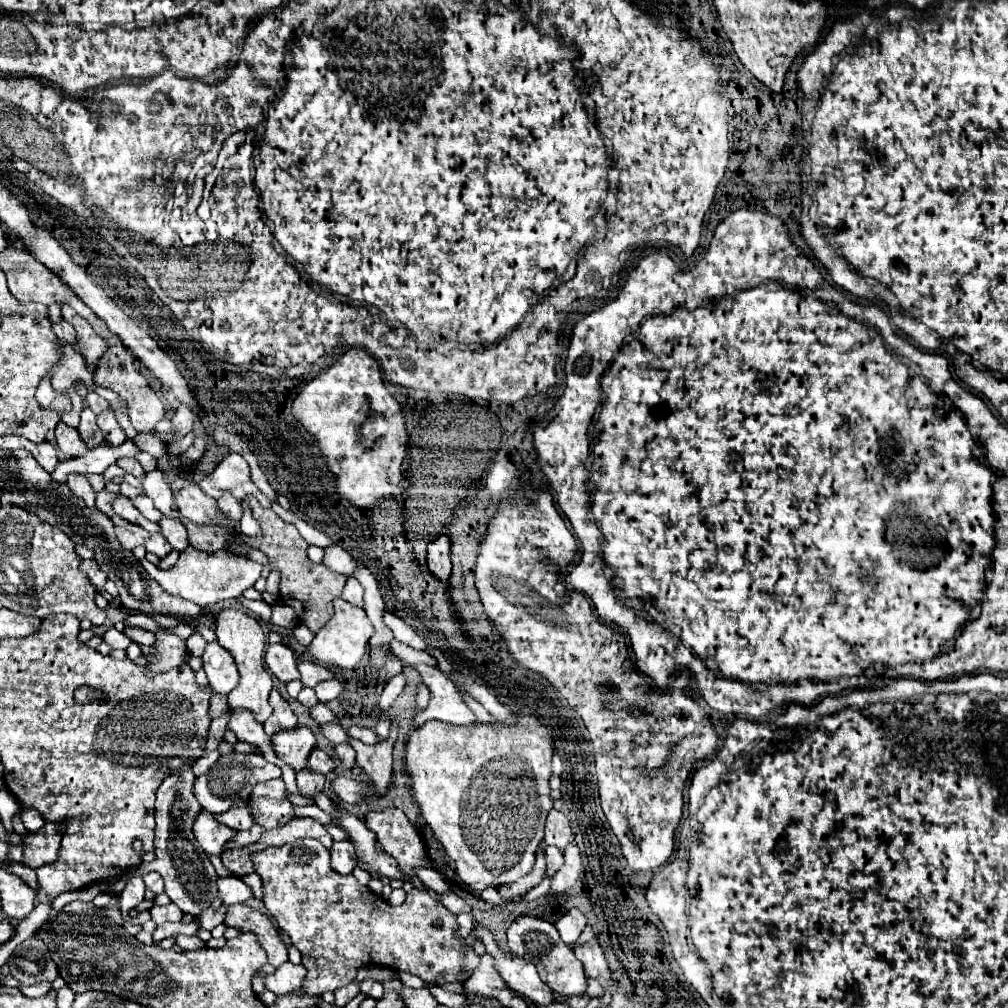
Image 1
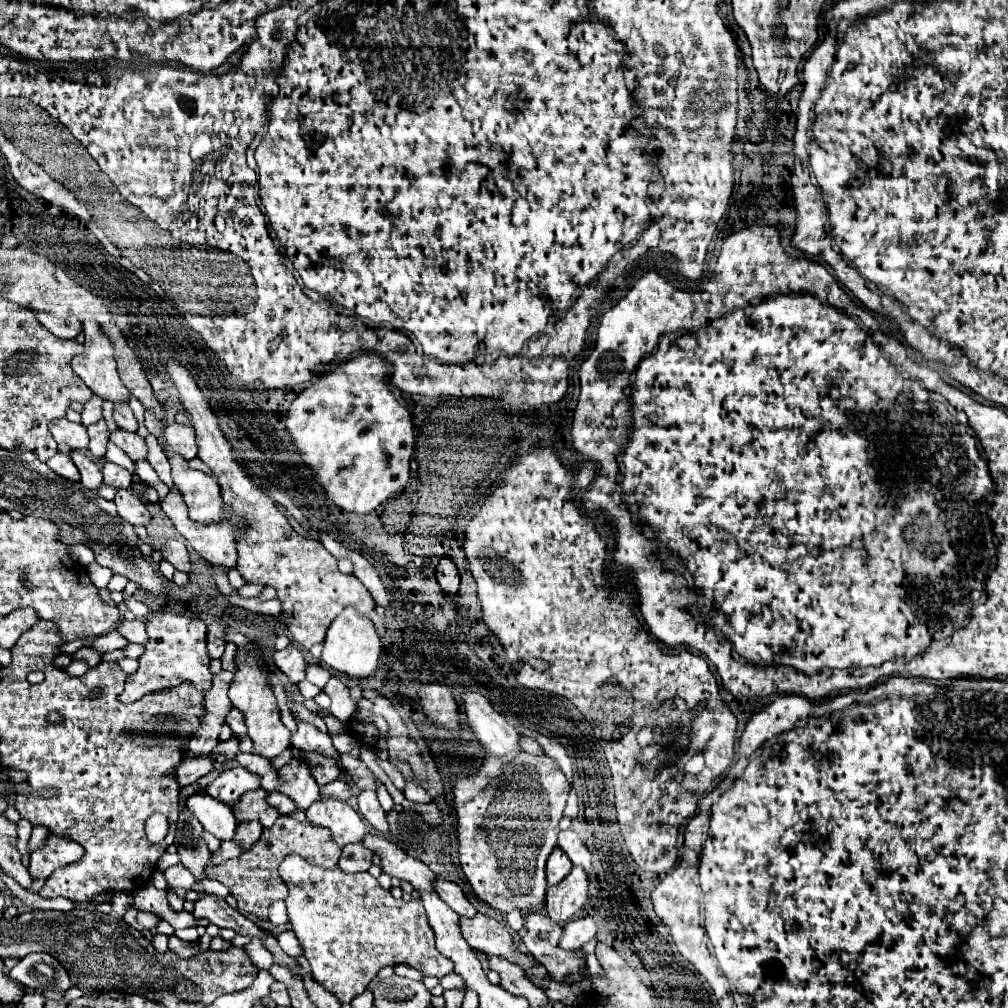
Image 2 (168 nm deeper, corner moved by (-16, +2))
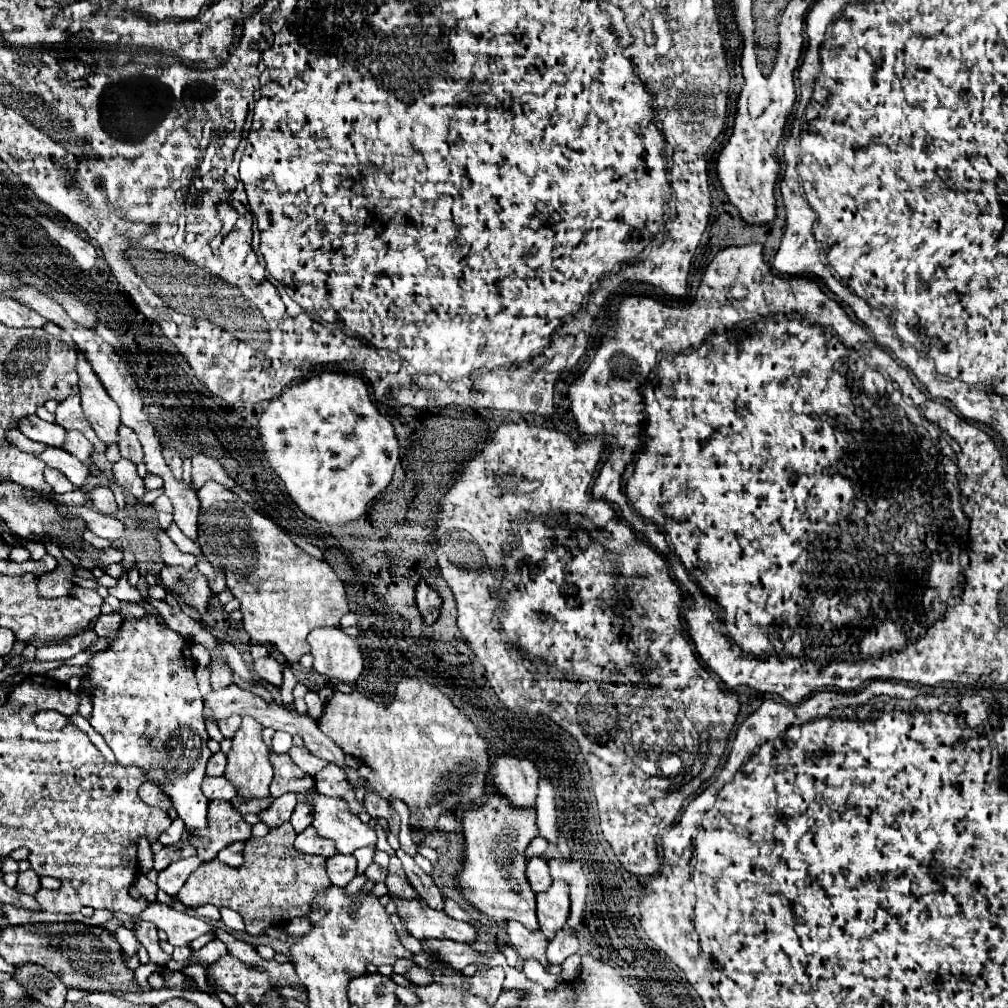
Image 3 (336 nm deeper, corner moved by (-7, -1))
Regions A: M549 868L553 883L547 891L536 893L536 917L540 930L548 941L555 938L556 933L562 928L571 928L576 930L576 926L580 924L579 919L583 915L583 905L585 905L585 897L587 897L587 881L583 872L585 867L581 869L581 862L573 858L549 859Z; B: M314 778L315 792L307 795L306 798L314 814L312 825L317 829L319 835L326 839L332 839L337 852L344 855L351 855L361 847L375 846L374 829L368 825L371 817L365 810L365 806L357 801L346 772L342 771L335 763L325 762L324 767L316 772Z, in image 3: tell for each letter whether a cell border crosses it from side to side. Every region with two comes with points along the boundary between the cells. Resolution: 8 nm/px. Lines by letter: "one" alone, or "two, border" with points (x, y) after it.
A: two, border (553, 880), (563, 880), (569, 887), (569, 914), (565, 924), (567, 926)
B: two, border (314, 792), (341, 797), (349, 809), (367, 823)

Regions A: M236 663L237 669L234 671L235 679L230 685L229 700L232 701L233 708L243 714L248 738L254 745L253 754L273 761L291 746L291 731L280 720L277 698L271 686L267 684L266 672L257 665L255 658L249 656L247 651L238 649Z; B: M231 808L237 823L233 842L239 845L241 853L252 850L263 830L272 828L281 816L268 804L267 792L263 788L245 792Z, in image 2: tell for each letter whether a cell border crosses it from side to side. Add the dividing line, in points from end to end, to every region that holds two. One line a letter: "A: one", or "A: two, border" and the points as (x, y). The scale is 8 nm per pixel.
A: one
B: two, border (237, 824), (247, 820), (257, 820), (263, 829)

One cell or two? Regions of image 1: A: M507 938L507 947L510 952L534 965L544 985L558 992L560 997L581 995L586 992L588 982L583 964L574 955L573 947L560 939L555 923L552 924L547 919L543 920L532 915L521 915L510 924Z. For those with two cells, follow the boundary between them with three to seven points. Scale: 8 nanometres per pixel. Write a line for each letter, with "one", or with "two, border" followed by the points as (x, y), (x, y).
A: one

